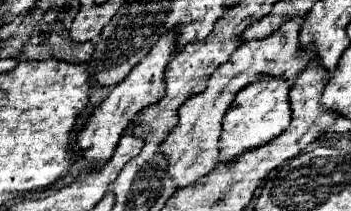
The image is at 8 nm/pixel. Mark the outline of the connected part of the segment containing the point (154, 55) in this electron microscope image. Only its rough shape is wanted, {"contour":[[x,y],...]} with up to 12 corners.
{"contour":[[163,35],[77,133],[85,171],[111,159],[123,131],[165,93],[175,53]]}

